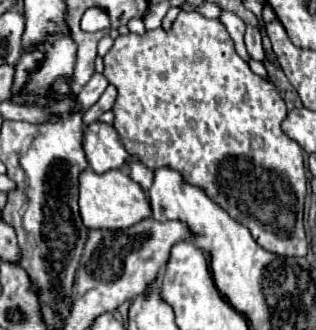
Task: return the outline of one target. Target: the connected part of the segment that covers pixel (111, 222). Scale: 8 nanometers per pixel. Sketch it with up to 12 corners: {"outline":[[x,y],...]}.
{"outline":[[123,170],[79,174],[87,228],[149,218],[149,200]]}

